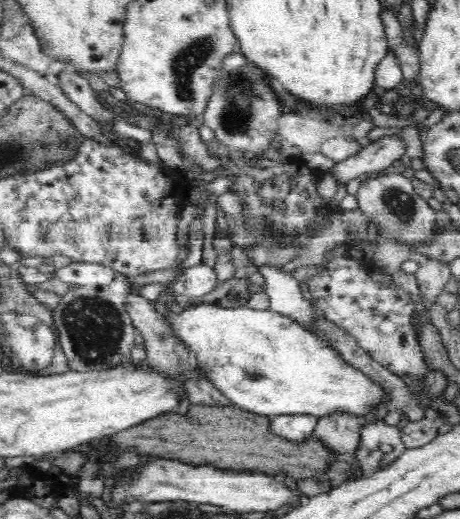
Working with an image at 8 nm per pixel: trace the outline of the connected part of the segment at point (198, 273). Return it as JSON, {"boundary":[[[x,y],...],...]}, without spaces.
{"boundary":[[[200,263],[185,268],[182,273],[176,276],[171,289],[177,294],[186,295],[194,303],[197,303],[200,297],[214,291],[218,284],[219,280],[216,278],[214,268]]]}

